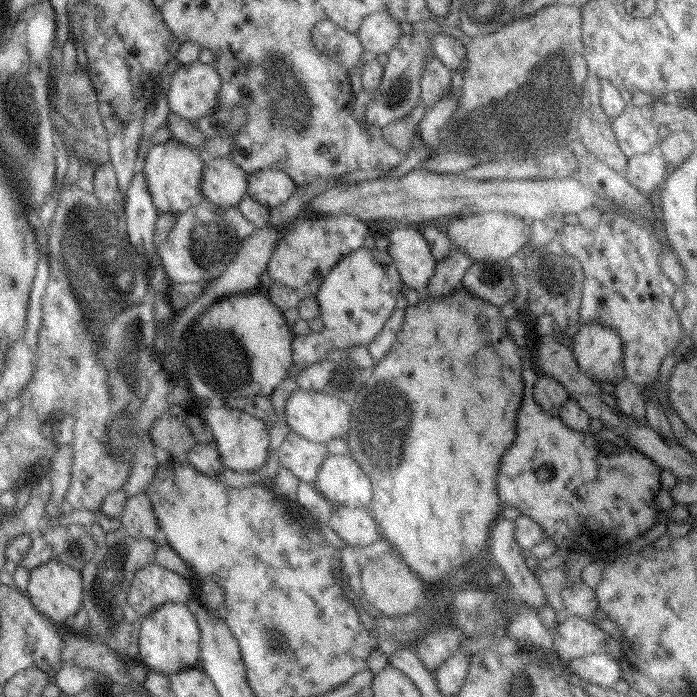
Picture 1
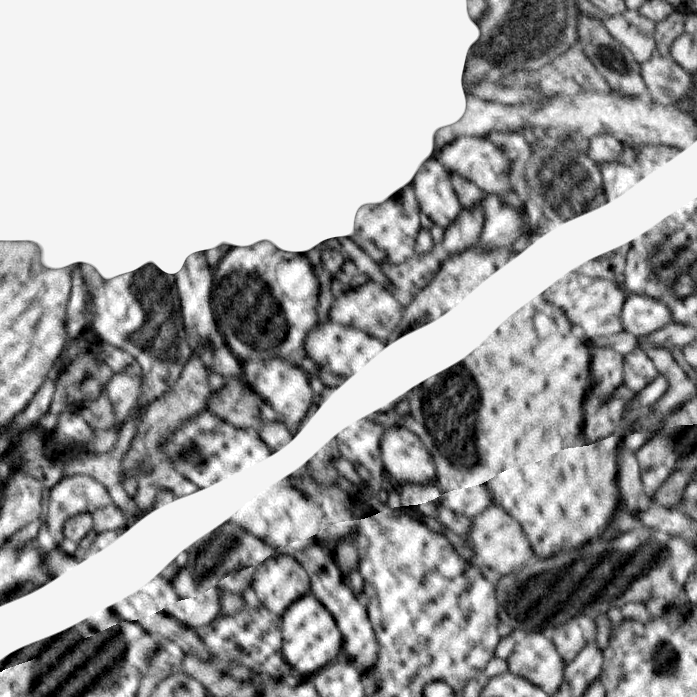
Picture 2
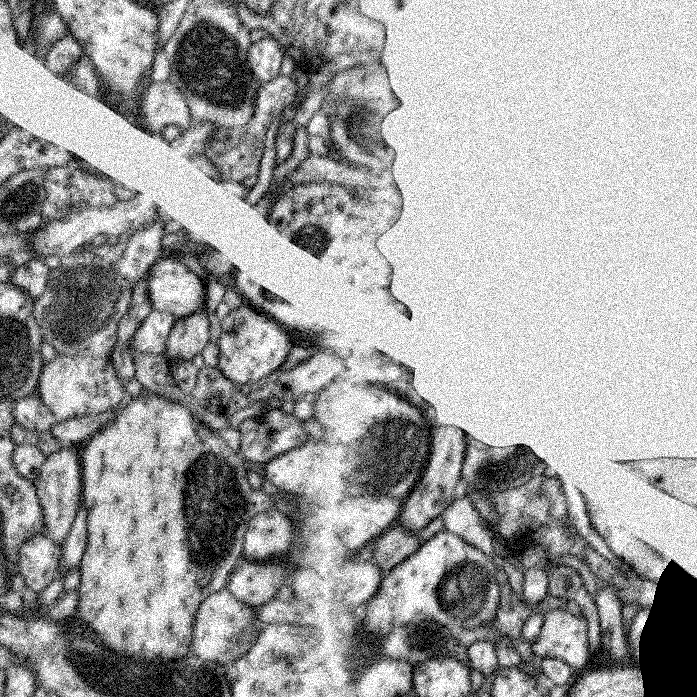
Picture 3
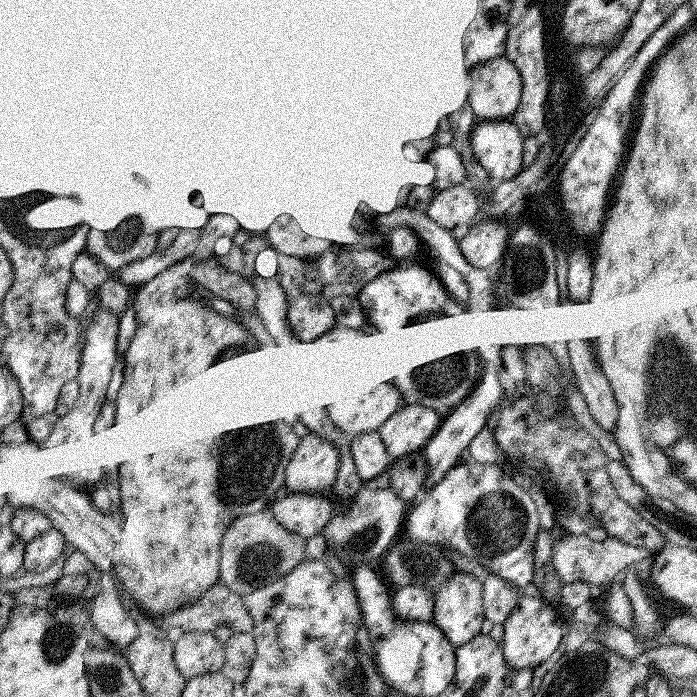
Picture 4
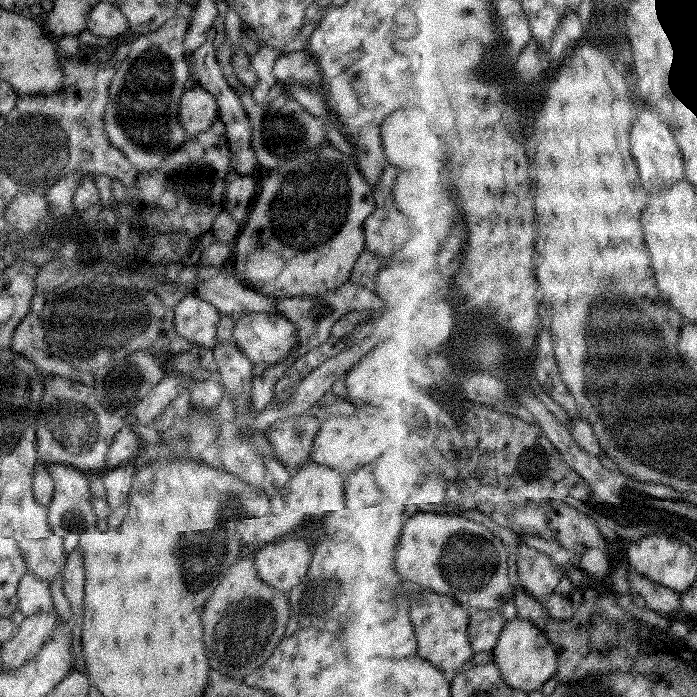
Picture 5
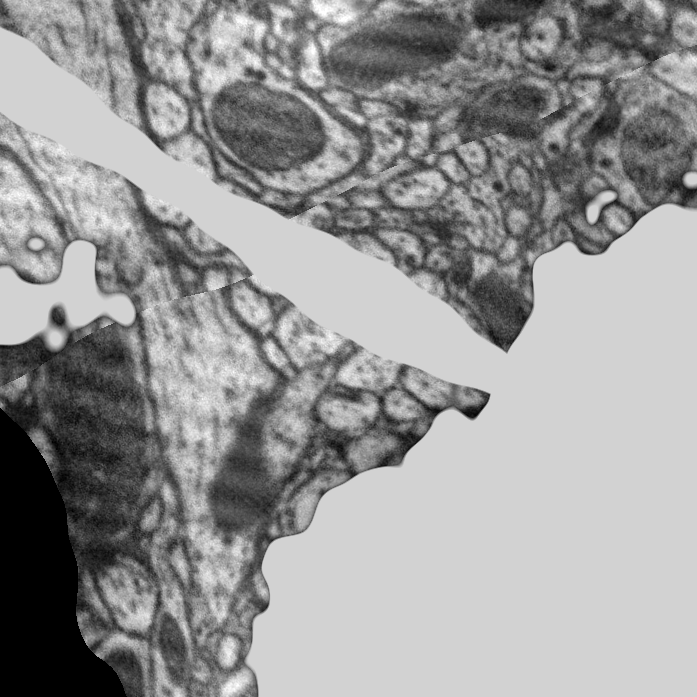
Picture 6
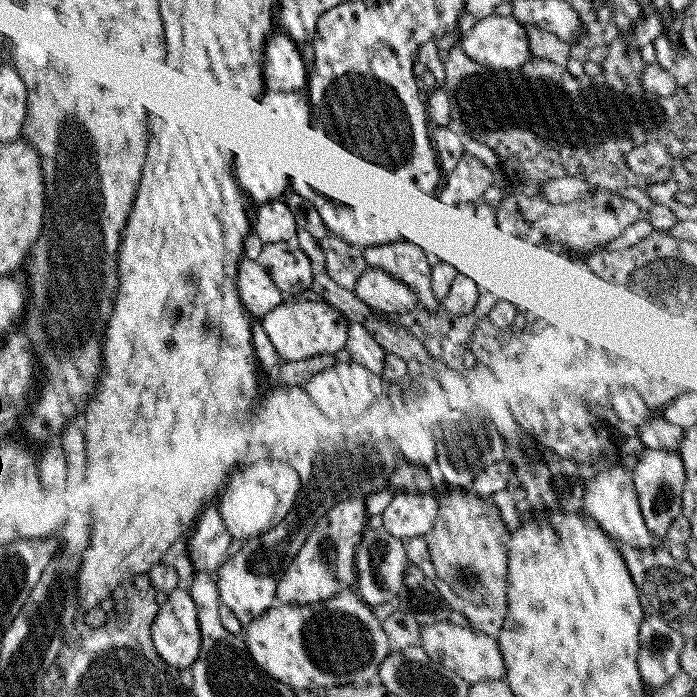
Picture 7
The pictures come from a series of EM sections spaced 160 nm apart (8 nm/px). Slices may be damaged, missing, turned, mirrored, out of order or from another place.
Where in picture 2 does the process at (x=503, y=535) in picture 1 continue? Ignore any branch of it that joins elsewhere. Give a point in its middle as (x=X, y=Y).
(x=629, y=471)

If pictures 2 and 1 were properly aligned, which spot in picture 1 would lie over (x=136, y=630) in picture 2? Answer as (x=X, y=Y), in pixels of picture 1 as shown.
(x=9, y=620)

